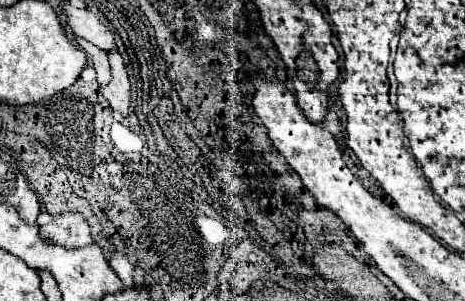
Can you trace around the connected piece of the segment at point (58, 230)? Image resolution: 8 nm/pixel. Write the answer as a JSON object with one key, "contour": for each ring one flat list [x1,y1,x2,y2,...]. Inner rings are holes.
{"contour":[[61,214,55,216,49,224,39,226,41,240,49,240,51,244,61,244,63,248,83,248,93,244,93,236,89,232,89,224,81,214]]}

